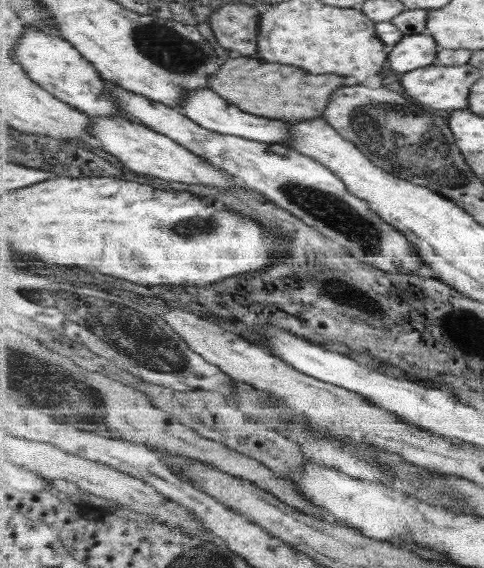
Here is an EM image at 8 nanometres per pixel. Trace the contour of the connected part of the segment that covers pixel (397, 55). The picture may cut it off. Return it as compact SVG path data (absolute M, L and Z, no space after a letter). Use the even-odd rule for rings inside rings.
M428 32L405 36L402 42L393 49L390 68L397 74L405 75L412 70L432 66L441 49L438 46L438 40Z

